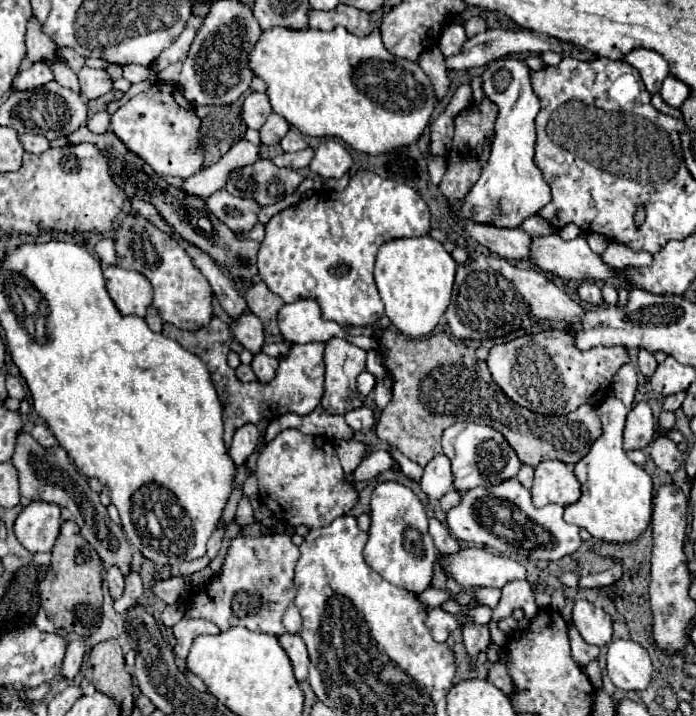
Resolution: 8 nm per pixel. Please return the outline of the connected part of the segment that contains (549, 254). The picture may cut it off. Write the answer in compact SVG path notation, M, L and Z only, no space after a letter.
M583 232L581 236L577 236L575 240L563 240L559 234L551 234L551 236L537 236L531 238L531 248L529 248L529 260L543 272L551 272L557 274L565 280L587 280L587 278L595 278L595 280L605 280L607 276L621 274L623 270L613 270L607 264L601 262L601 258L597 254L591 252L589 244L587 244L587 234Z

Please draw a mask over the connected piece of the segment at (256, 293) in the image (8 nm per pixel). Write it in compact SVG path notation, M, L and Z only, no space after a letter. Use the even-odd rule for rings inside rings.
M257 280L243 296L247 300L249 310L259 316L259 320L263 322L263 330L269 336L277 336L279 328L277 328L277 312L279 308L285 304L277 294L273 294L265 282Z

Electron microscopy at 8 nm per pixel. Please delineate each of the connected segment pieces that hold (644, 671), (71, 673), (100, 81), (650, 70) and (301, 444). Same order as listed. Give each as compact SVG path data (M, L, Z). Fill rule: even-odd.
M613 640L609 644L609 650L607 650L607 674L609 678L613 680L613 684L621 690L645 690L651 682L651 672L653 672L653 666L651 666L651 660L649 660L649 654L647 650L633 642L633 640Z
M73 640L67 646L65 660L63 660L63 670L61 670L61 674L65 678L75 678L77 676L79 666L81 666L81 660L83 660L83 654L85 654L85 646L83 646L81 640Z
M81 68L77 72L79 86L81 86L81 96L85 100L95 100L107 92L111 92L111 78L107 76L105 70L95 70L95 68Z
M635 48L625 56L625 62L629 62L633 68L639 70L641 80L647 88L649 94L659 92L661 82L669 76L669 64L667 60L655 52L655 50L647 50L647 48Z
M297 430L281 432L259 454L255 476L261 498L271 506L273 512L285 518L283 508L287 508L287 514L293 512L293 516L297 516L297 522L289 522L293 528L299 524L309 528L323 528L337 516L349 514L357 502L357 490L349 484L343 484L343 468L335 456L333 442L323 436L307 436Z

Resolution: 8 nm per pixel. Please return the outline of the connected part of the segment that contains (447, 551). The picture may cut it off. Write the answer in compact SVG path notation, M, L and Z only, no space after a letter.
M435 518L429 520L429 532L431 532L433 540L435 540L435 548L437 548L441 554L451 556L451 554L455 554L455 552L461 550L459 540L457 540L455 536L451 536L449 530L447 530L439 520L435 520Z

